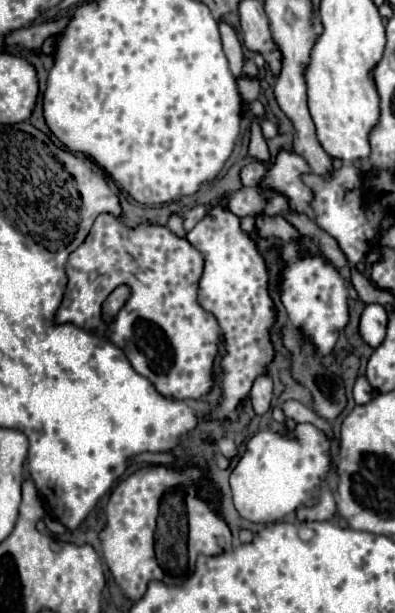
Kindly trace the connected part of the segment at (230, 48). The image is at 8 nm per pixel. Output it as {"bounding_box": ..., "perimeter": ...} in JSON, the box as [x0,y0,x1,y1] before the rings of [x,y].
{"bounding_box":[217,20,243,78],"perimeter":[[[217,20],[219,24],[219,32],[221,32],[221,40],[223,40],[223,48],[225,48],[225,54],[227,54],[227,60],[229,60],[229,66],[231,66],[231,72],[233,76],[241,78],[243,76],[243,52],[241,52],[241,44],[237,40],[237,34],[235,30],[223,22],[223,20]]]}

